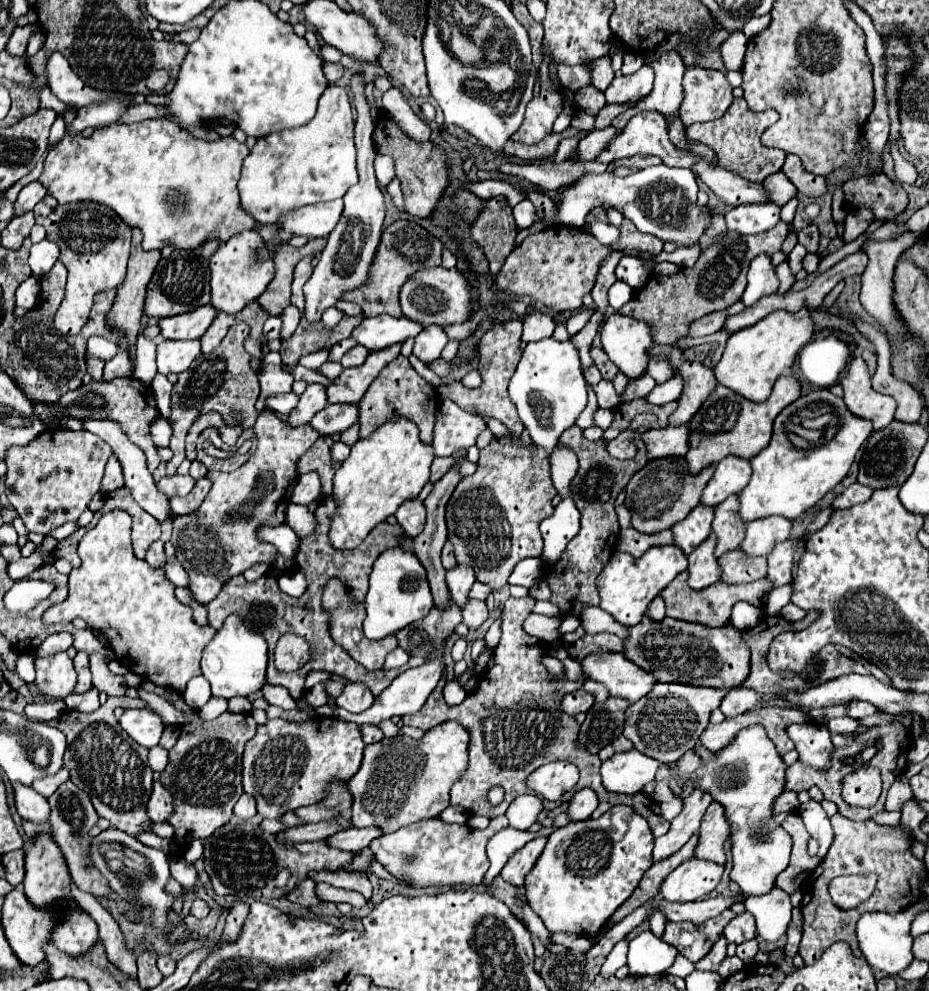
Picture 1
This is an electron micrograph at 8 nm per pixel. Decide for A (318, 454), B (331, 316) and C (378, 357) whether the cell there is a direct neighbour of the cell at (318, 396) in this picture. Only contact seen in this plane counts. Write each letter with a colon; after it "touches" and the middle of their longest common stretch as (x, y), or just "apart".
A: apart
B: apart
C: touches (326, 395)

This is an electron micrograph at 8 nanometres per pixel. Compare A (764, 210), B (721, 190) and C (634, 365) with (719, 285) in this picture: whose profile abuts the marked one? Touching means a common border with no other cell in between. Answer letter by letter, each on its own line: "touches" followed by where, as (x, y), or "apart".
A: touches (753, 233)
B: apart
C: touches (641, 320)

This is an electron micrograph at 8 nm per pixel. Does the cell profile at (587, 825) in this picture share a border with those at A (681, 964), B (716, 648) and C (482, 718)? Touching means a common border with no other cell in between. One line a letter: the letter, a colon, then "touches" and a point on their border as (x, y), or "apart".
A: apart
B: apart
C: touches (605, 811)

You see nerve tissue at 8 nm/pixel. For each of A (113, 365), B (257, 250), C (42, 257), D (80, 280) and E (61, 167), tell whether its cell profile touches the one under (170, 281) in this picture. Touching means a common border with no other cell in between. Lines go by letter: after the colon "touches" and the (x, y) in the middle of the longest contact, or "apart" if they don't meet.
A: apart
B: touches (209, 281)
C: apart
D: apart
E: touches (187, 248)

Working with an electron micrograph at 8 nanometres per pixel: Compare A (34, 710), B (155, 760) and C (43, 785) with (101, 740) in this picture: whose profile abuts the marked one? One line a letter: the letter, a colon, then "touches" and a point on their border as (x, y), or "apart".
A: touches (60, 714)
B: touches (148, 761)
C: touches (68, 771)

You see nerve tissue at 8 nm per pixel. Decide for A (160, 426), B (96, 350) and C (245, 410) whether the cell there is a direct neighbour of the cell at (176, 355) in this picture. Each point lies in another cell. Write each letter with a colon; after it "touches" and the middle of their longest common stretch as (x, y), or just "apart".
A: apart
B: apart
C: touches (190, 364)

